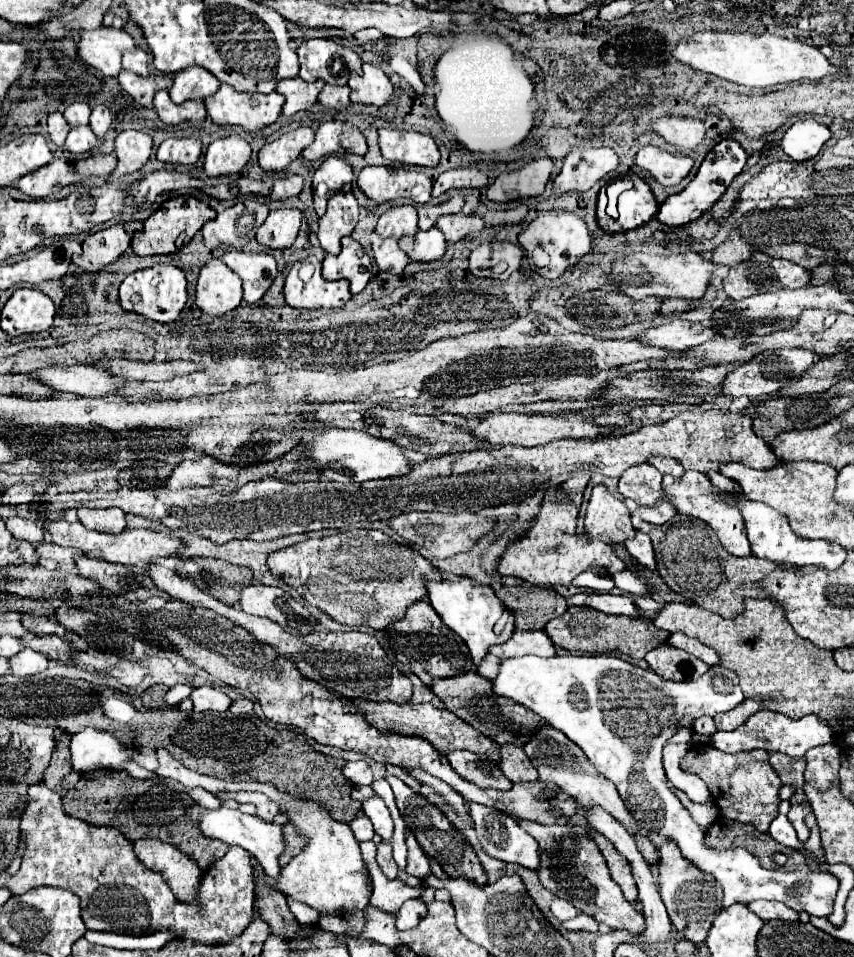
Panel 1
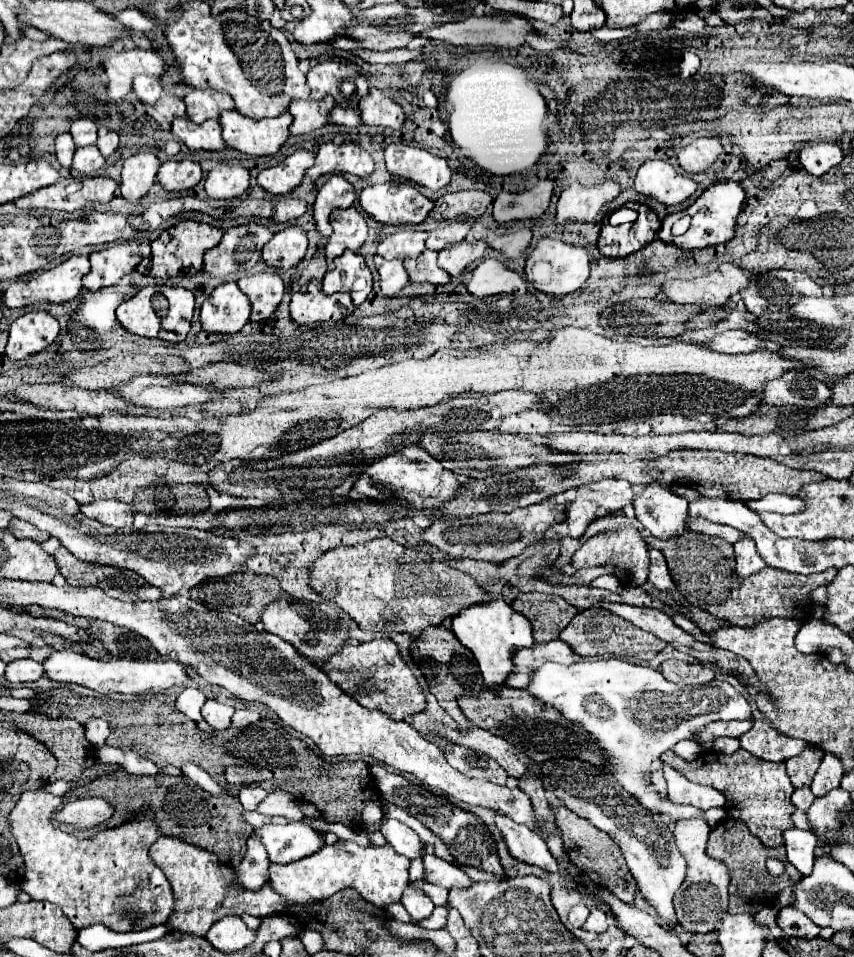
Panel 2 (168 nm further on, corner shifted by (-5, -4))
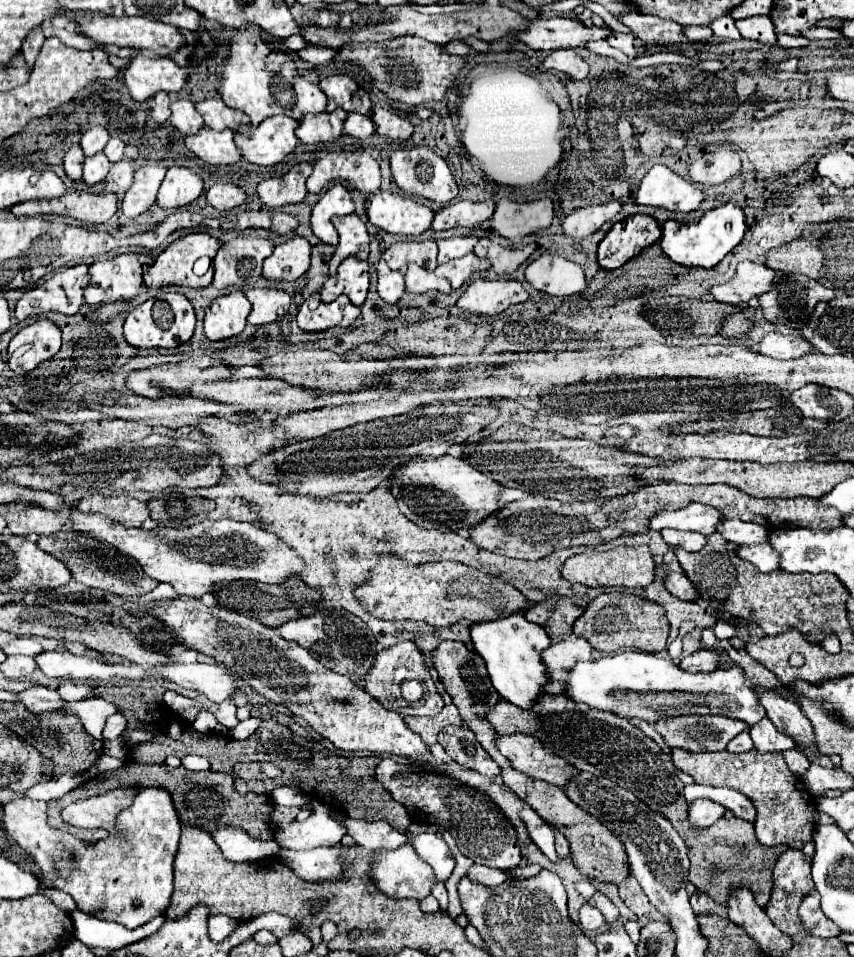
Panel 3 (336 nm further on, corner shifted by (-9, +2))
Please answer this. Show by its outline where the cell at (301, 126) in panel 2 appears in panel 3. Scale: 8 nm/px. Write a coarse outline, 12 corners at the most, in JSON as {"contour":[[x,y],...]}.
{"contour":[[344,110],[306,114],[296,136],[304,144],[342,134]]}

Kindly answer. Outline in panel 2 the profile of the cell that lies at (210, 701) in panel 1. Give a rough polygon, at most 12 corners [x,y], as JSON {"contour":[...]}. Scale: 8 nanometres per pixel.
{"contour":[[206,700],[204,720],[214,730],[226,730],[234,708]]}

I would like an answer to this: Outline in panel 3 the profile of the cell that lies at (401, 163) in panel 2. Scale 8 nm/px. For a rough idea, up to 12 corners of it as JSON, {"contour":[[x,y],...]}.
{"contour":[[424,146],[390,152],[394,182],[410,196],[458,196],[448,164]]}

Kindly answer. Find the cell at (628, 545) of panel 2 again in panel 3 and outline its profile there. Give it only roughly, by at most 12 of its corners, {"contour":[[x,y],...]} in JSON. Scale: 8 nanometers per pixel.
{"contour":[[648,546],[584,550],[562,576],[584,586],[646,588]]}

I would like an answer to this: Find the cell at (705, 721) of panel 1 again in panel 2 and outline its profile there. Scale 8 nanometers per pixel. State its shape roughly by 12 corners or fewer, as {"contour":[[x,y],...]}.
{"contour":[[720,738],[714,748],[722,754],[740,750],[738,738]]}

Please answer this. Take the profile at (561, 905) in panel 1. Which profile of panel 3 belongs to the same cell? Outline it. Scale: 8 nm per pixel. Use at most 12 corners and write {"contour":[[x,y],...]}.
{"contour":[[588,902],[580,908],[580,926],[598,930],[604,916]]}

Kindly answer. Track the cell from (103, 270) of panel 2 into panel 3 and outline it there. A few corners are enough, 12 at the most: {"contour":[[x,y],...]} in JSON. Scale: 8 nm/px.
{"contour":[[140,254],[90,266],[84,302],[132,300],[142,284]]}

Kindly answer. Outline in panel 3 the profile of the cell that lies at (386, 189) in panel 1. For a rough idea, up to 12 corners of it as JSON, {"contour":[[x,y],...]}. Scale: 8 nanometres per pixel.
{"contour":[[378,190],[368,220],[418,236],[434,212],[410,196]]}

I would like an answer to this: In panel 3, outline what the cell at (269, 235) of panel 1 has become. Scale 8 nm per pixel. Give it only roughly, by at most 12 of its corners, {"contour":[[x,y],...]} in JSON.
{"contour":[[302,236],[278,244],[262,274],[296,280],[310,268],[310,242]]}

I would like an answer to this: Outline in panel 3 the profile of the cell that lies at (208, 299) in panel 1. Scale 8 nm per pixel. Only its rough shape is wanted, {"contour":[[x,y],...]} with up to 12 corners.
{"contour":[[236,290],[212,300],[204,316],[208,340],[244,330],[252,304]]}

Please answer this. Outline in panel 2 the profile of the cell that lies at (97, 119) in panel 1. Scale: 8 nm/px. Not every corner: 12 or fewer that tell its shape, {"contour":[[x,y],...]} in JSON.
{"contour":[[110,130],[98,134],[98,150],[104,158],[118,150],[118,134]]}

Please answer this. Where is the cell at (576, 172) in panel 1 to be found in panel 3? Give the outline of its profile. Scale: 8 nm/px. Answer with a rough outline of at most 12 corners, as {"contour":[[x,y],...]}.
{"contour":[[618,200],[576,208],[564,234],[582,240],[620,212]]}

